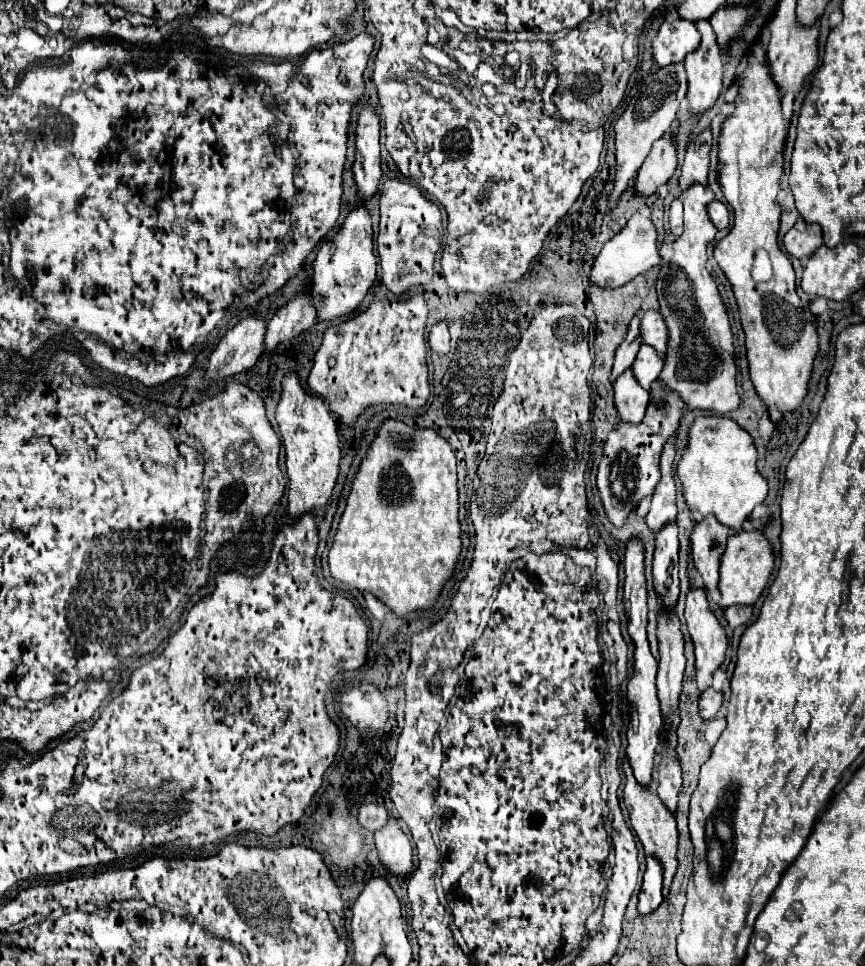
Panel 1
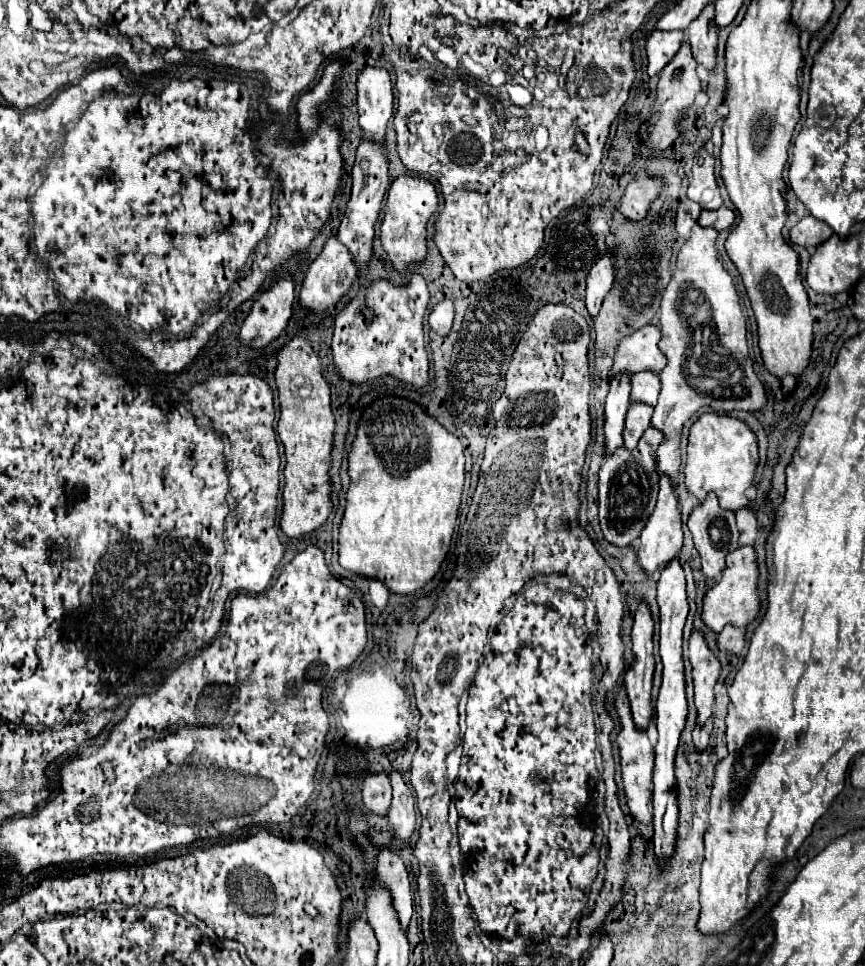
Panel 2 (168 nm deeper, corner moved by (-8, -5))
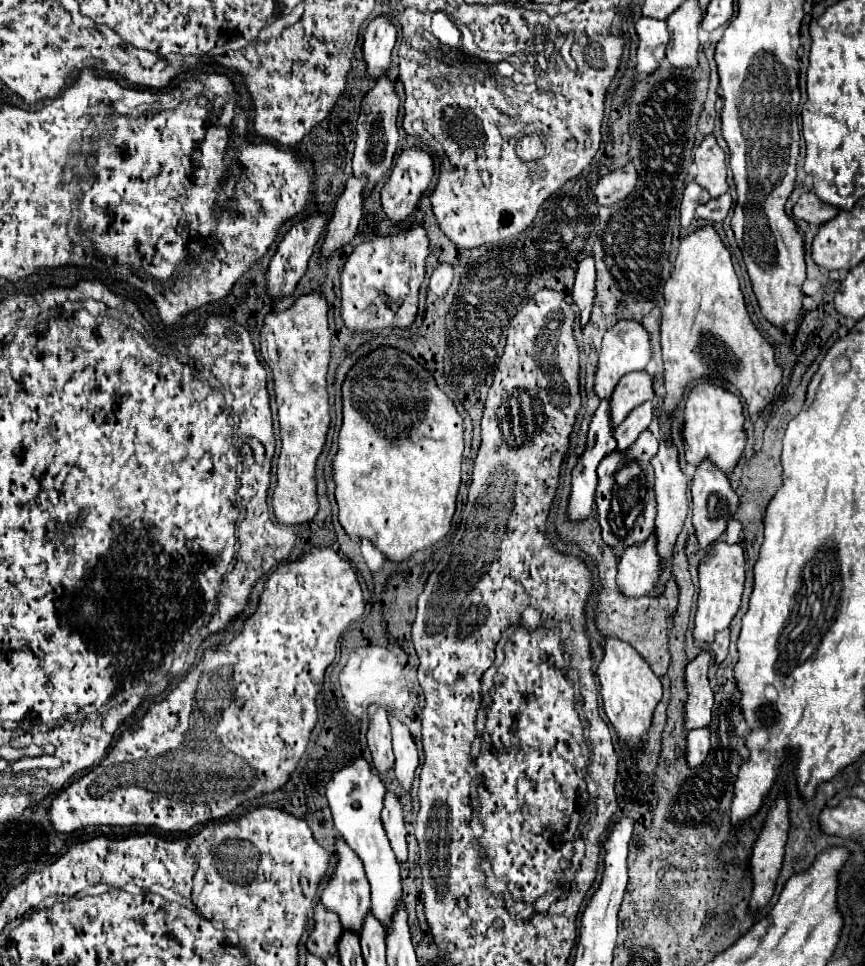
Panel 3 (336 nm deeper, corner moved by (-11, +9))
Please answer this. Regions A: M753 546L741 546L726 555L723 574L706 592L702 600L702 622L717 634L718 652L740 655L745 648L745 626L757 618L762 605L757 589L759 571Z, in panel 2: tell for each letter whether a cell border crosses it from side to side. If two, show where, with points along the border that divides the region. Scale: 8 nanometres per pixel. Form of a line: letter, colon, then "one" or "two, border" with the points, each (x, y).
A: two, border (744, 627), (727, 624), (717, 634)

